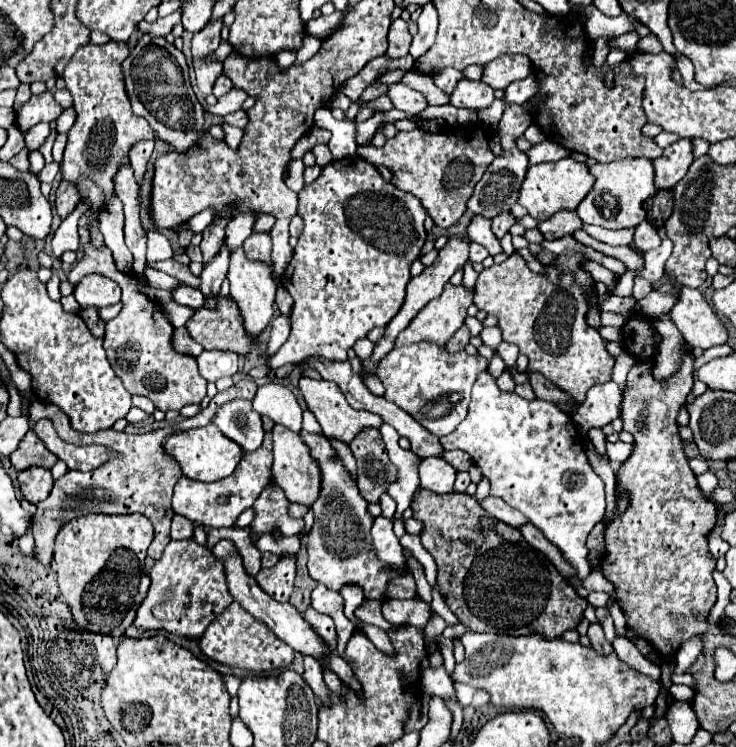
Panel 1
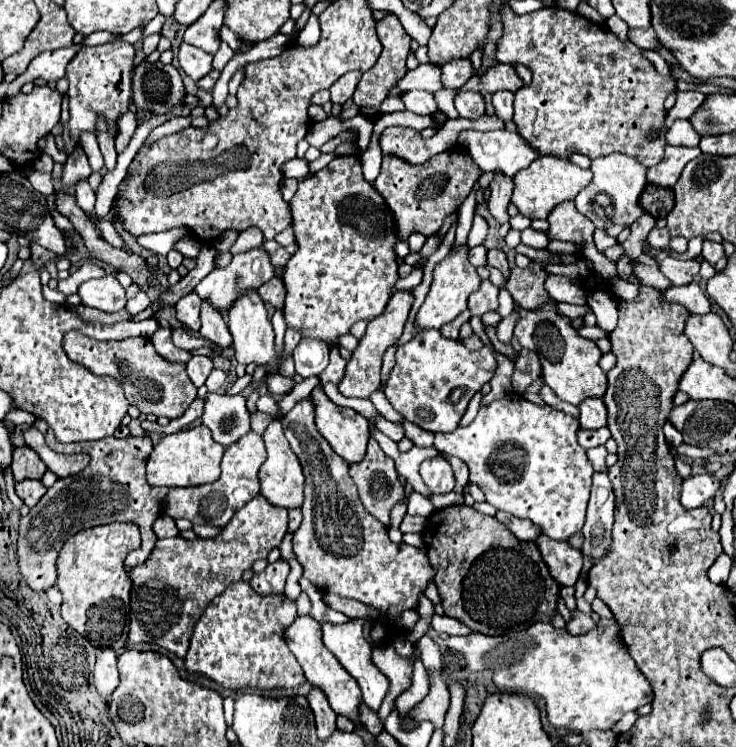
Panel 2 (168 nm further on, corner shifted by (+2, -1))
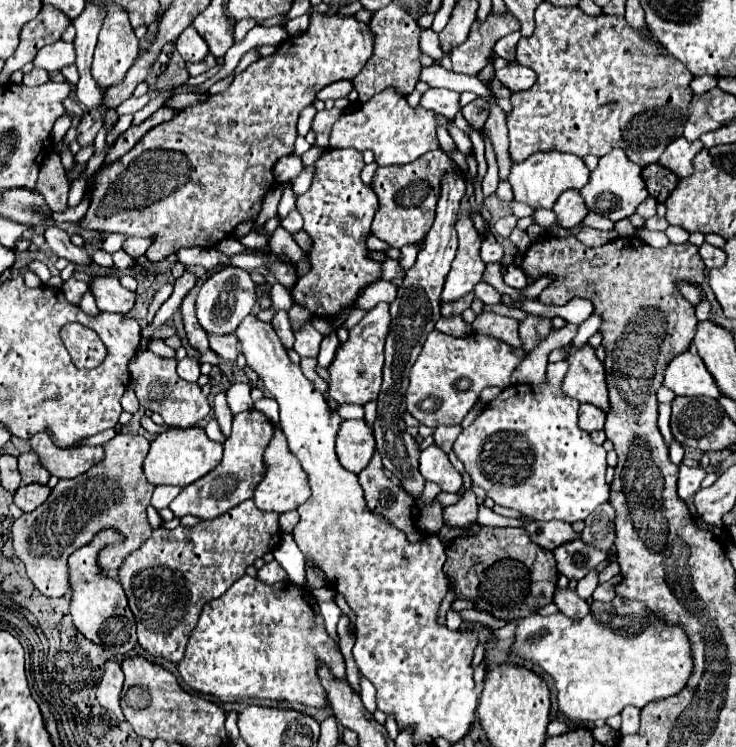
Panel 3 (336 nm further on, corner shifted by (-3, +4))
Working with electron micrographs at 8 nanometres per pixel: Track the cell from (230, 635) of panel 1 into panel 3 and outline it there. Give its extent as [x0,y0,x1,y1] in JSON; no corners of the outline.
[178,574,346,708]

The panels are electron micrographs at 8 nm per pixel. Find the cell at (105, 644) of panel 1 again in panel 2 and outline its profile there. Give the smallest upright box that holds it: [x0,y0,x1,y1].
[95,649,119,699]

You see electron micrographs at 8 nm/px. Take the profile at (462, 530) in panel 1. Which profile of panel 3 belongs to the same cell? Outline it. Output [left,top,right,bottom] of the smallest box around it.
[444,524,556,620]

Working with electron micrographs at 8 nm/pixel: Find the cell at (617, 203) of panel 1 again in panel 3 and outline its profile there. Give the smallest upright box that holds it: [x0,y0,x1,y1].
[580,148,648,222]

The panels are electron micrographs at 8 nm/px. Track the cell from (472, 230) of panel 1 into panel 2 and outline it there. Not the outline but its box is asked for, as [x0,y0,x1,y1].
[487,249,509,279]

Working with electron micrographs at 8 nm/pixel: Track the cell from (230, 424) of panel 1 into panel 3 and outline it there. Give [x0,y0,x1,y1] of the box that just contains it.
[204,416,226,444]

